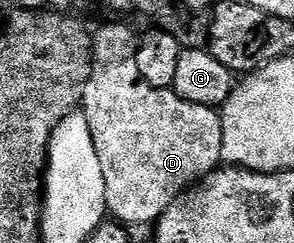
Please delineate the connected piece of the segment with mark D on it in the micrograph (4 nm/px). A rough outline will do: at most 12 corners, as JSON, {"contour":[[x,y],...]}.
{"contour":[[105,25],[80,103],[106,210],[152,226],[222,164],[220,112]]}

